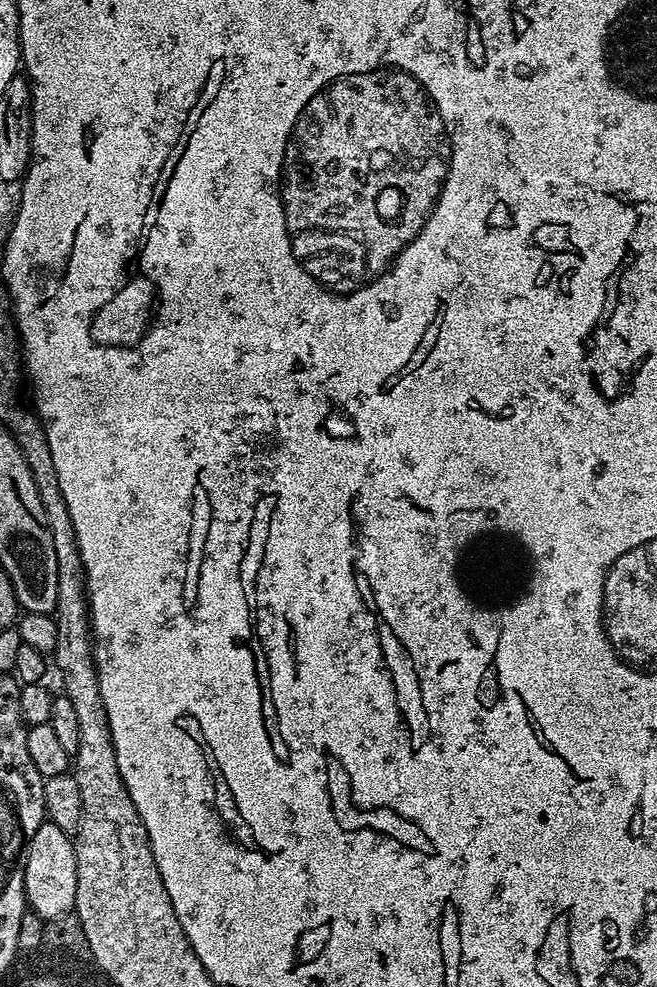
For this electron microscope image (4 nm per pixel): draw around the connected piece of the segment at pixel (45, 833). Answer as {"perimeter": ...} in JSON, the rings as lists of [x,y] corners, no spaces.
{"perimeter":[[[51,822],[34,830],[24,853],[24,899],[44,922],[67,917],[76,906],[76,846],[73,837]]]}

